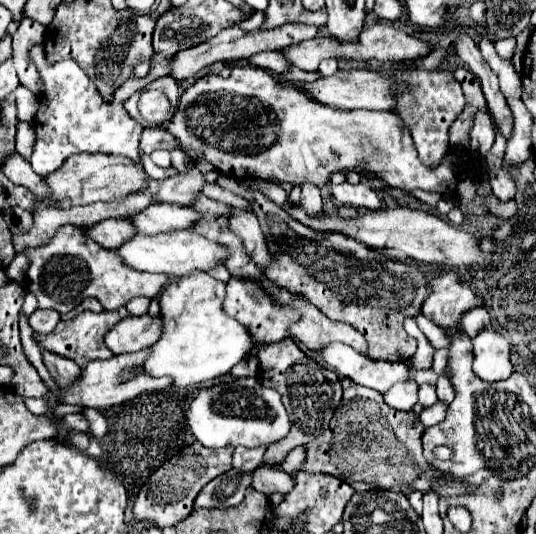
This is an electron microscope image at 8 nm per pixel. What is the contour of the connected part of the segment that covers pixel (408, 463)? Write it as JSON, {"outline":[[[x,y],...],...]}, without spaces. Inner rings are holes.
{"outline":[[[349,378],[341,380],[341,384],[343,384],[341,408],[335,410],[329,432],[323,432],[321,436],[305,444],[307,460],[301,466],[301,470],[331,474],[347,482],[355,492],[367,490],[393,490],[401,494],[409,494],[413,490],[429,492],[435,486],[443,486],[447,482],[447,478],[443,478],[443,474],[437,468],[433,470],[423,458],[421,446],[423,426],[417,414],[387,406],[377,390],[359,386]]]}

